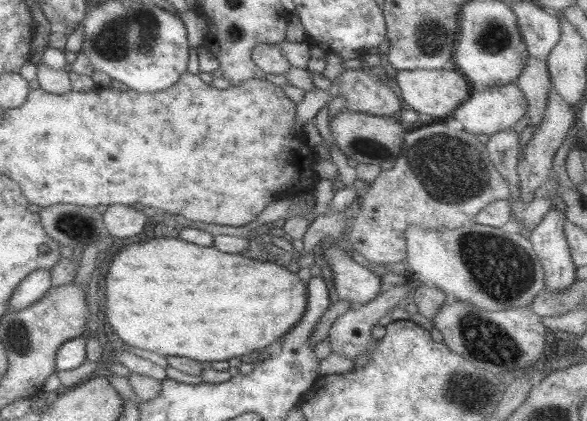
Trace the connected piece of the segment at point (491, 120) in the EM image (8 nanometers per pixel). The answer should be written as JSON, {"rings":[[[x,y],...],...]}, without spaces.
{"rings":[[[514,82],[500,86],[486,86],[482,91],[472,90],[471,96],[461,103],[452,113],[452,117],[464,125],[464,130],[488,136],[496,132],[507,131],[514,127],[527,114],[528,100],[518,84]]]}

